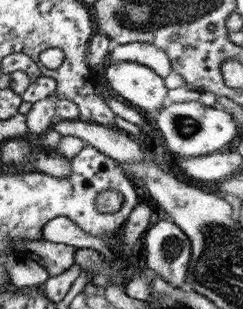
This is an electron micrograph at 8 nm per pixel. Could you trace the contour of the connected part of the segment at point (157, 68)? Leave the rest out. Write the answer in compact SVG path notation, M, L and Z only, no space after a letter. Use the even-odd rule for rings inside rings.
M125 43L117 45L108 54L107 64L118 63L118 61L130 61L130 63L140 63L144 67L149 67L156 75L166 78L170 73L170 61L166 53L154 45L148 43Z

